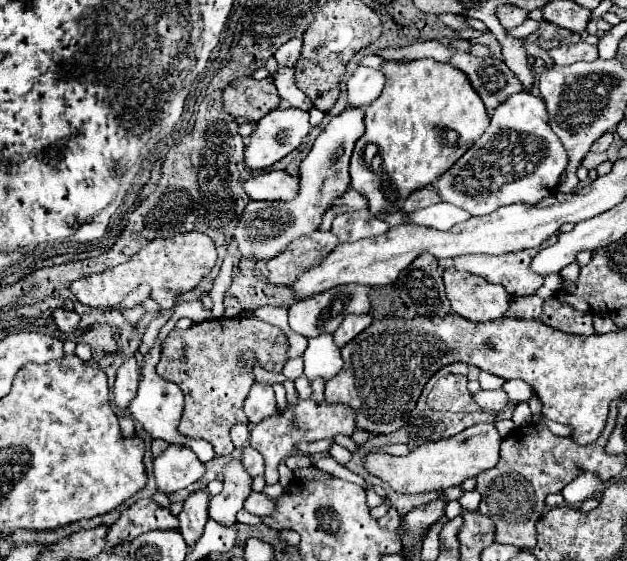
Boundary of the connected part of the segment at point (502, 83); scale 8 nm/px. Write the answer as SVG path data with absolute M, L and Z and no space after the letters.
M444 38L438 40L456 48L456 54L452 56L450 64L468 76L472 88L478 92L488 112L492 112L498 104L508 100L508 96L522 92L520 80L516 80L516 74L502 60L472 58L468 54L470 48L468 40L450 40L450 42Z

